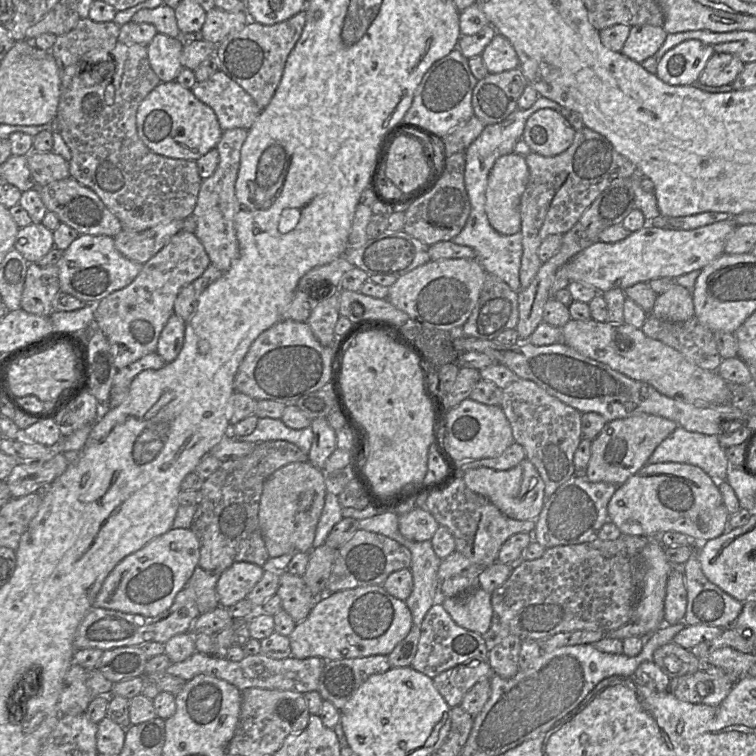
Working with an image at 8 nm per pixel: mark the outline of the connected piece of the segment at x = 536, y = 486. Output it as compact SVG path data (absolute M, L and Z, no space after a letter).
M527 458L509 470L477 467L465 471L463 480L467 487L488 499L505 516L520 521L538 518L545 502L545 483L533 463Z

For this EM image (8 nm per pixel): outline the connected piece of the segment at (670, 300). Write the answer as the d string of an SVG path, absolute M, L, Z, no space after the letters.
M674 282L667 291L657 296L649 316L675 323L693 318L692 293Z

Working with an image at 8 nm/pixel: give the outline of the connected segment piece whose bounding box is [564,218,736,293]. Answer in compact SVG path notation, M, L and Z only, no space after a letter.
M732 218L692 230L662 229L647 225L615 243L597 241L575 255L567 264L570 281L593 286L599 293L613 288L627 289L636 283L672 278L702 270L724 253L727 238L736 228Z

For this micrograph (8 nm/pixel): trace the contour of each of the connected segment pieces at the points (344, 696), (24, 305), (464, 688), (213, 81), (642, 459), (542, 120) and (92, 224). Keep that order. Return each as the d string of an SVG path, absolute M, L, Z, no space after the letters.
M386 655L326 661L317 691L340 710L369 676L390 668Z
M30 263L21 297L21 309L35 315L50 316L53 300L61 292L58 266L42 267Z
M488 661L466 662L434 677L433 684L450 708L459 706L465 694L480 680L491 679Z
M217 71L205 81L196 82L191 92L215 112L222 131L232 128L249 130L261 112L253 98L222 71Z
M639 414L607 422L592 441L591 458L586 478L591 482L605 482L617 486L646 466L655 449L678 425L671 420L651 414Z
M542 108L528 118L522 138L532 152L551 157L567 150L575 133L575 129L561 113L551 108Z
M72 177L53 181L43 187L37 187L37 189L47 210L55 213L62 223L75 229L79 235L114 237L122 230L119 219L106 207L100 197Z

